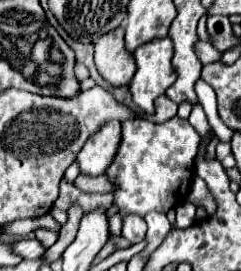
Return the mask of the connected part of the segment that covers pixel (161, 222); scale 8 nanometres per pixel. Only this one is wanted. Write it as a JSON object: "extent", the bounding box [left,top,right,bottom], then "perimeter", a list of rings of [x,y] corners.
{"extent":[145,211,171,253],"perimeter":[[[151,211],[145,215],[145,221],[149,225],[147,229],[147,249],[145,253],[153,253],[165,239],[165,235],[171,231],[171,223],[167,219],[165,213],[157,213],[157,211]]]}

